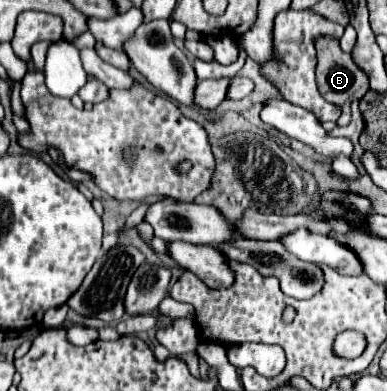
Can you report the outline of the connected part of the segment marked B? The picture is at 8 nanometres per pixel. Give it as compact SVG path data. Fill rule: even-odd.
M321 37L321 39L317 39L315 47L317 47L317 85L319 85L319 93L321 93L323 99L341 105L341 115L337 119L337 125L346 126L351 121L349 103L353 99L361 99L369 91L369 77L367 77L367 73L363 73L363 69L359 69L355 65L351 55L347 55L339 49L337 39Z

